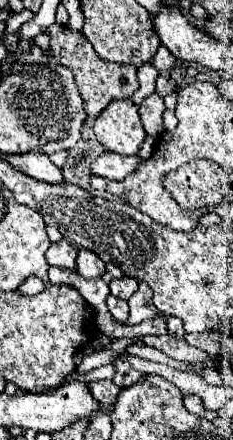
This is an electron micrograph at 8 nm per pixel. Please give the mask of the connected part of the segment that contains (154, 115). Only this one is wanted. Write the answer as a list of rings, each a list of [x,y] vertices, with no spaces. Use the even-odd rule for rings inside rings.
[[[159,93],[149,95],[139,107],[143,127],[153,137],[157,137],[157,135],[161,135],[165,131],[163,129],[163,111],[165,111],[165,103],[163,103],[163,97]]]

